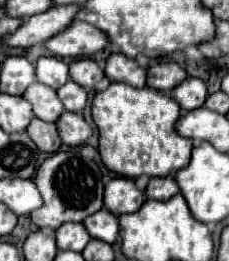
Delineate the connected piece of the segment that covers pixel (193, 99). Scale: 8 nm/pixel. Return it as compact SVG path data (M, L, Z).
M189 76L183 80L183 84L179 84L179 88L173 88L171 96L175 96L183 110L195 110L201 108L207 100L207 86L203 80Z

